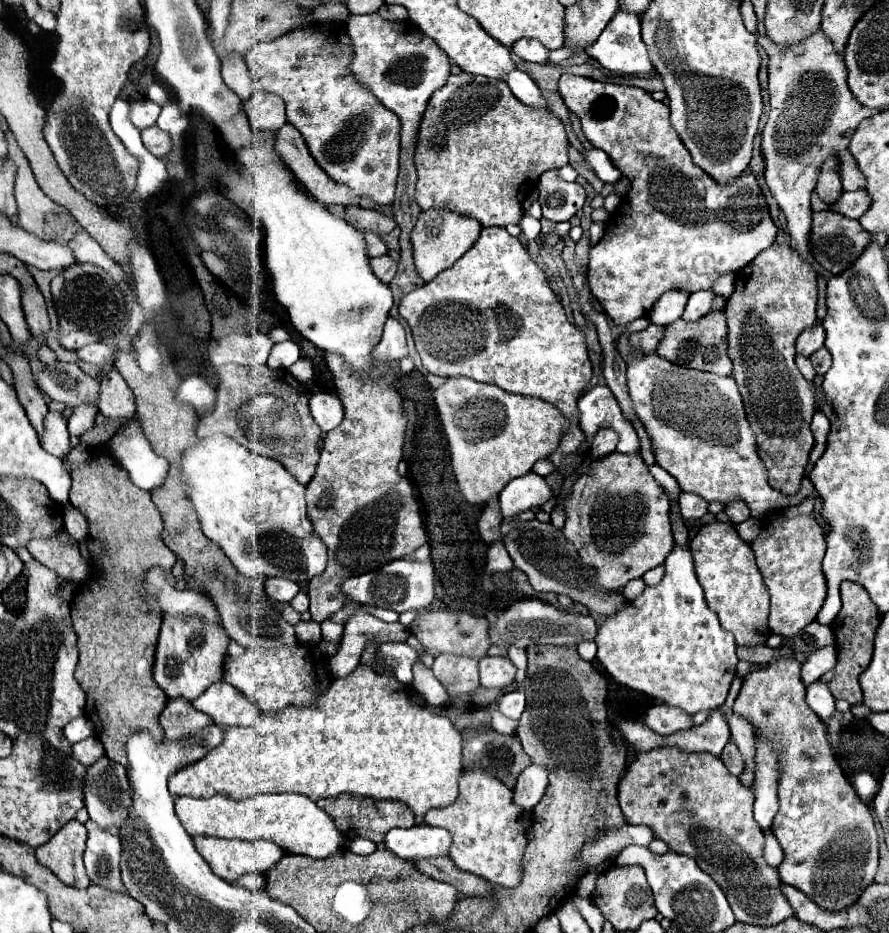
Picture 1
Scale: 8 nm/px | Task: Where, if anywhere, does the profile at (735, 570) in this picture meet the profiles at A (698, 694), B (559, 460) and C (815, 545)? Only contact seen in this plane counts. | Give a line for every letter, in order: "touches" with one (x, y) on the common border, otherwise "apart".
A: touches (705, 598)
B: apart
C: touches (765, 586)

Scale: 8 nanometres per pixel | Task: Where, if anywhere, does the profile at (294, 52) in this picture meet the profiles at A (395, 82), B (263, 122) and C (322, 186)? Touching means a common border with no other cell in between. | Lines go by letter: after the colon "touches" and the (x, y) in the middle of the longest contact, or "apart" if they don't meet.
A: touches (369, 89)
B: touches (277, 96)
C: touches (318, 164)

